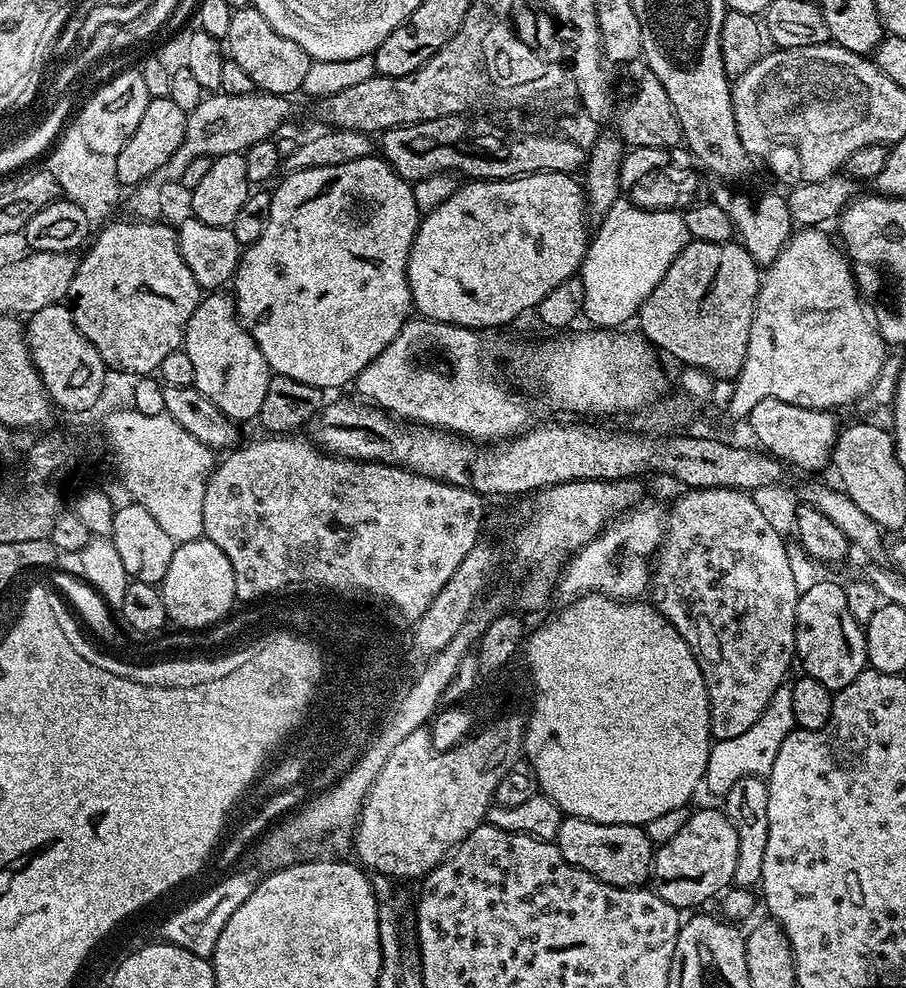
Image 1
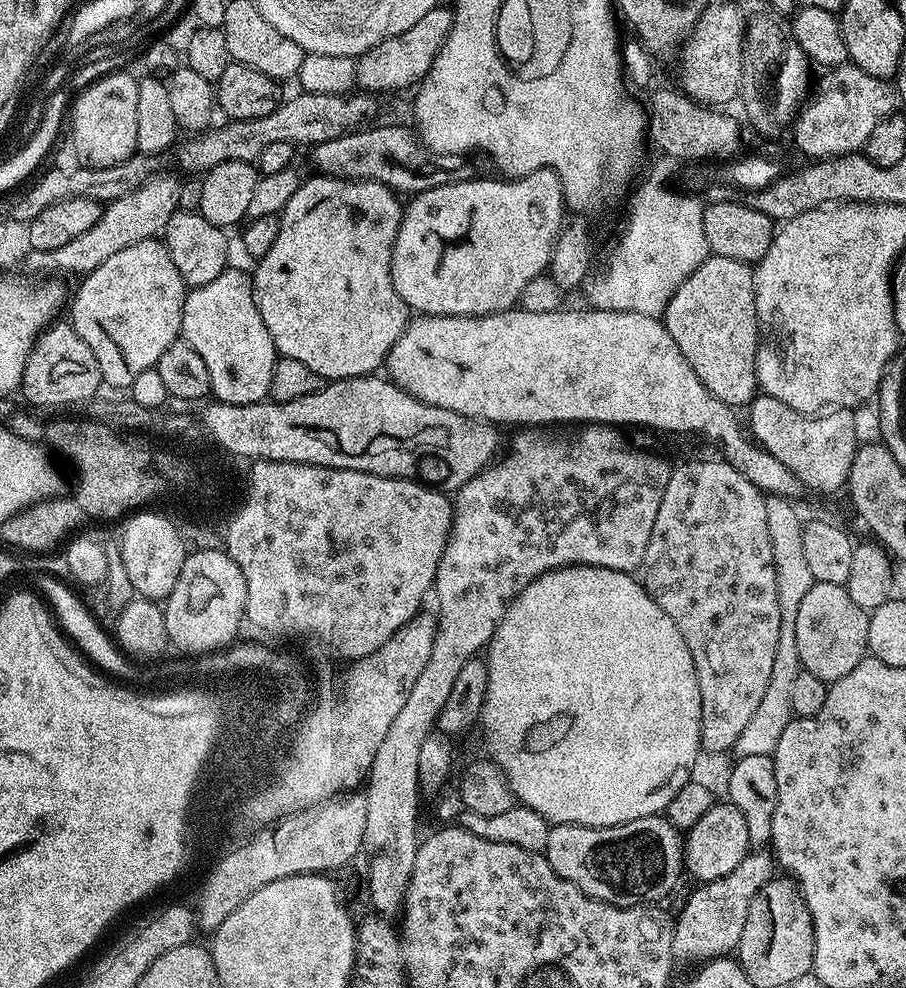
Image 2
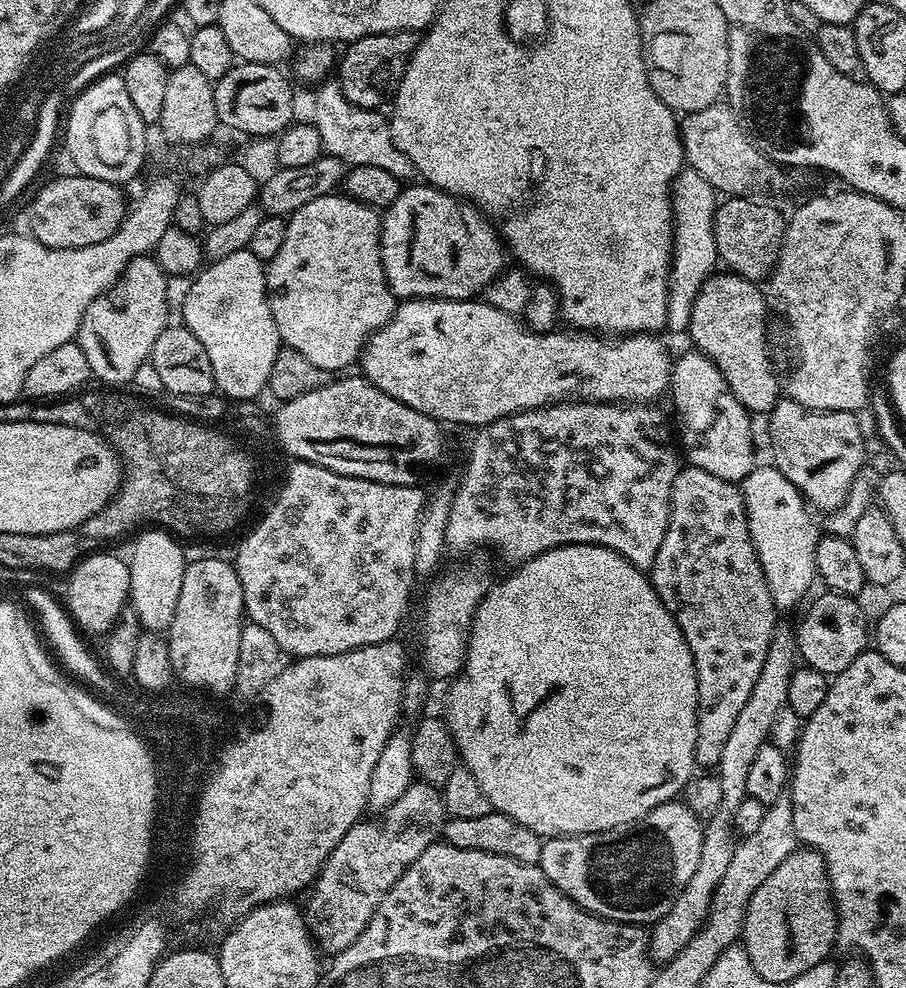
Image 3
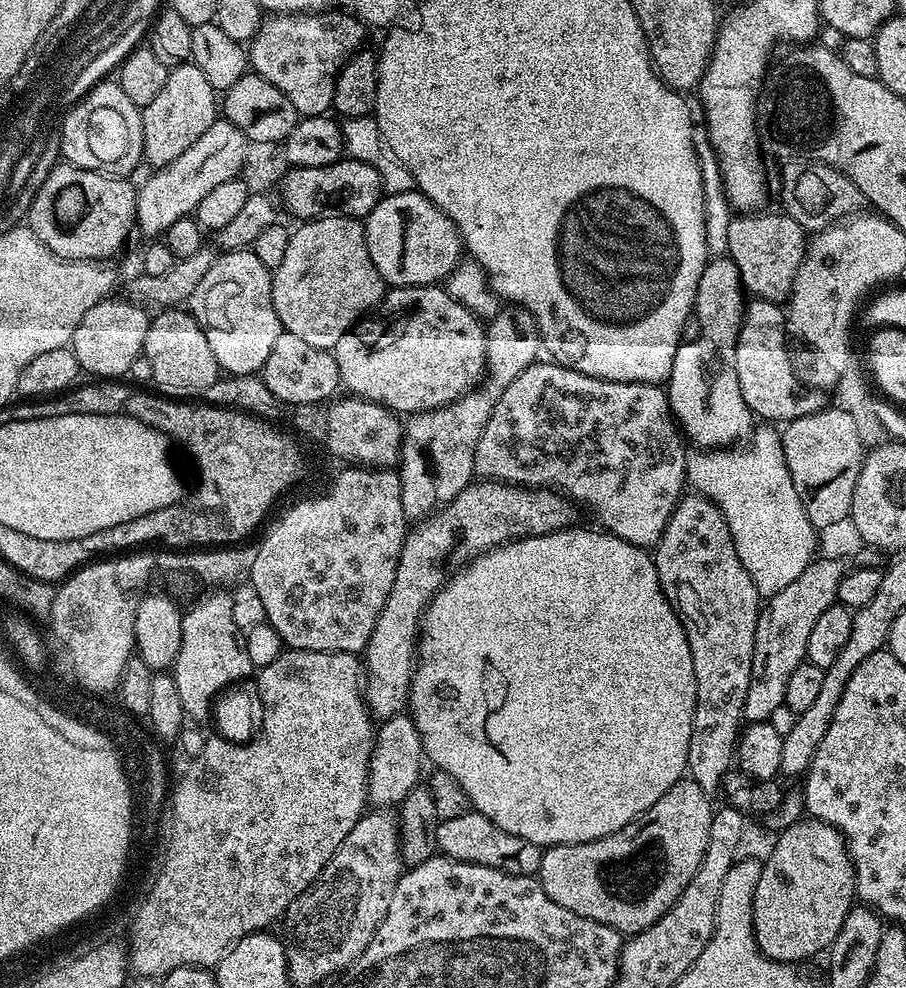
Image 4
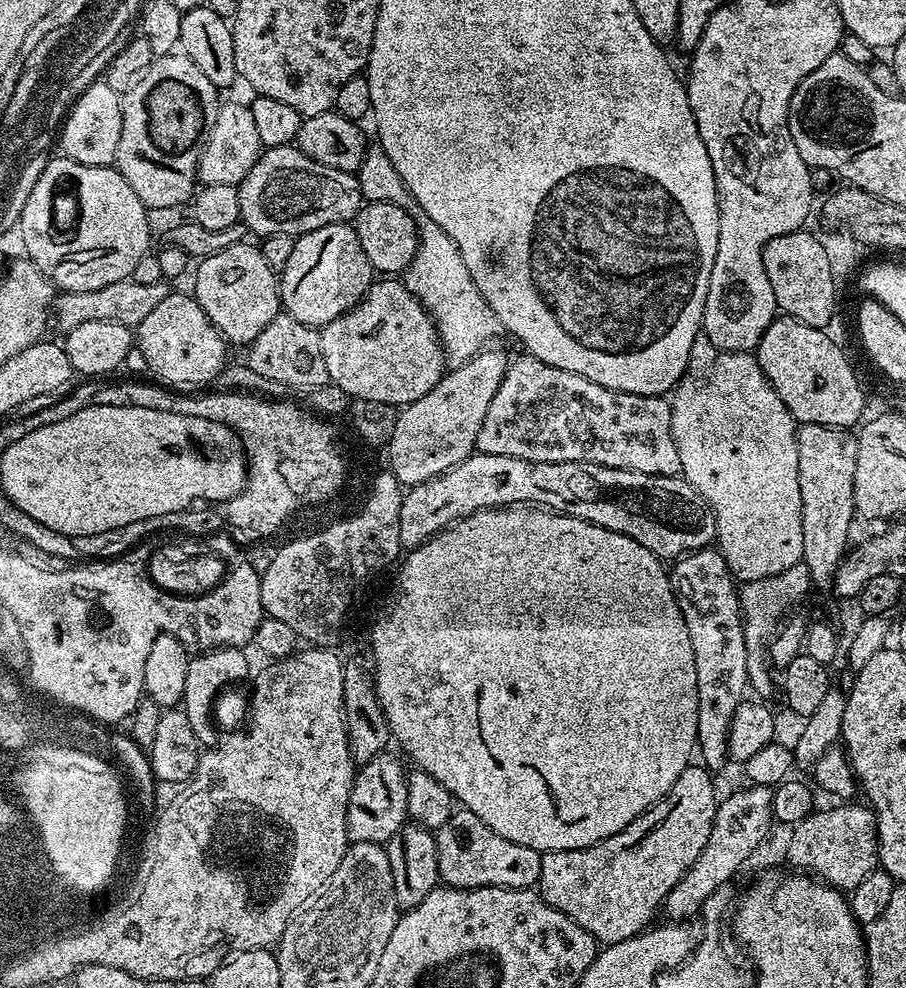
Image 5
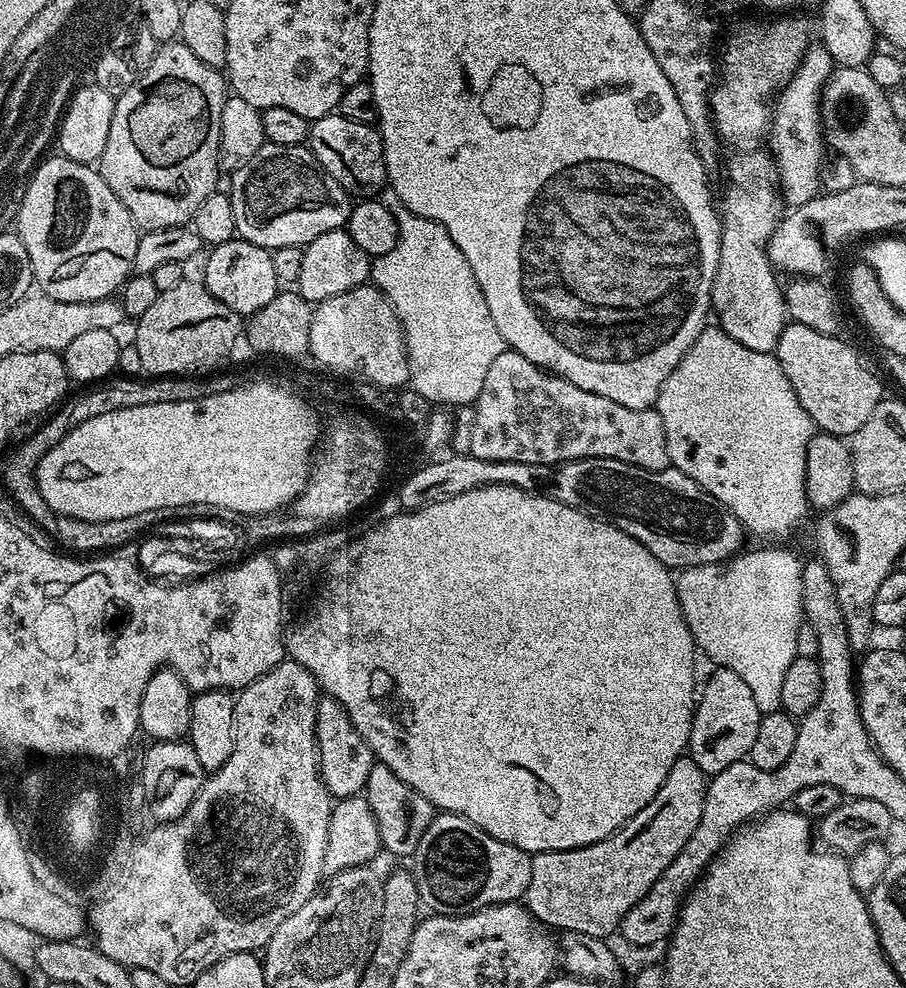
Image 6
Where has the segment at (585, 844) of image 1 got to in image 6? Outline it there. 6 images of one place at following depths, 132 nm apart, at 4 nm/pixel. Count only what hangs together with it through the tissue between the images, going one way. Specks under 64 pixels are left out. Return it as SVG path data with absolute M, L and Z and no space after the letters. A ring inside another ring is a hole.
M685 754L678 758L678 762L674 762L674 766L670 766L670 774L666 774L666 782L662 782L662 786L658 790L658 794L654 794L654 798L650 798L650 802L646 806L642 806L642 810L638 810L638 814L634 814L634 818L630 818L622 827L614 834L610 834L606 838L602 838L602 842L594 842L590 846L582 846L574 850L562 850L561 852L537 852L532 856L532 869L530 870L530 886L524 891L522 897L523 903L529 912L540 921L541 924L549 929L555 930L560 928L561 933L577 932L578 934L590 934L601 938L608 938L619 929L622 918L626 918L626 914L630 914L630 906L634 906L646 894L646 890L650 890L650 886L654 886L654 882L662 874L662 870L666 870L666 866L670 866L674 862L674 858L678 858L678 850L682 850L682 846L686 846L686 838L690 838L690 834L694 834L694 826L698 826L698 818L702 818L702 802L704 795L708 789L708 780L706 774L698 766L698 762L694 762L692 757Z

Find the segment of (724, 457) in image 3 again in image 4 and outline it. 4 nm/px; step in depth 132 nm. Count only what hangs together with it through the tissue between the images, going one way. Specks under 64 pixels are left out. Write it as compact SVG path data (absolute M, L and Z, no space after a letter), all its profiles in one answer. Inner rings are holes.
M712 258L702 270L702 278L698 278L696 291L696 307L694 320L700 327L698 338L683 341L674 354L674 366L666 381L668 404L677 419L685 437L696 442L696 446L710 450L717 447L729 447L747 439L754 428L754 417L738 383L738 370L734 366L736 343L740 327L744 321L746 307L746 289L740 280L740 270L731 258Z

